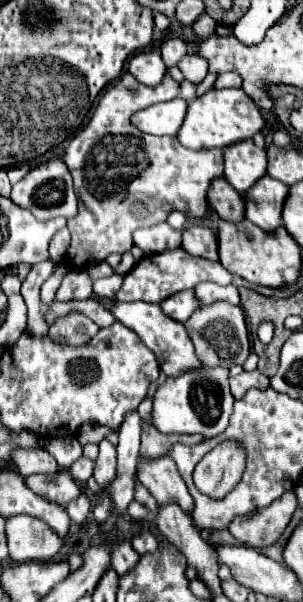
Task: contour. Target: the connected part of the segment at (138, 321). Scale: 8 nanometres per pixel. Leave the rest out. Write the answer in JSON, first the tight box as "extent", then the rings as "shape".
{"extent":[111,301,201,375],"shape":[[[115,301],[115,307],[111,313],[115,315],[117,321],[121,321],[131,331],[135,331],[141,337],[141,341],[155,353],[159,367],[165,375],[173,375],[173,373],[179,375],[187,369],[199,369],[201,361],[197,359],[197,355],[193,351],[193,343],[187,335],[187,329],[183,327],[183,323],[177,323],[171,317],[163,315],[159,305],[151,305],[151,303],[143,303],[143,301],[135,301],[135,303]]]}

